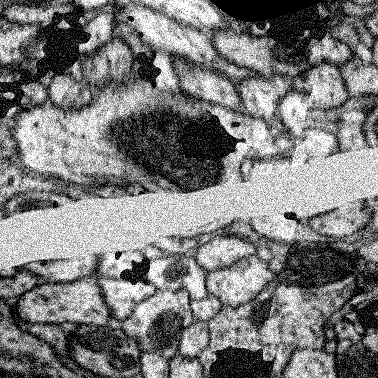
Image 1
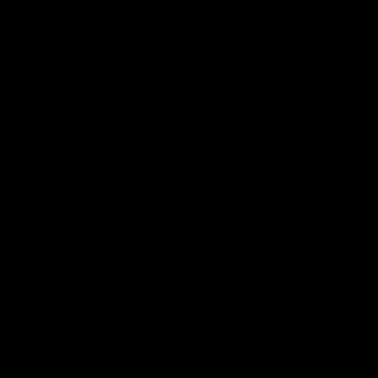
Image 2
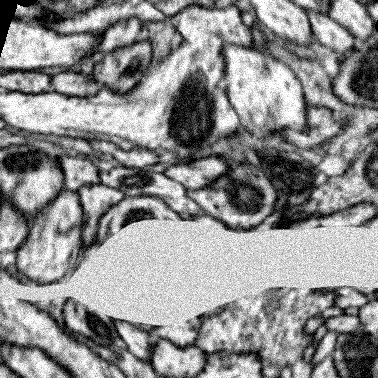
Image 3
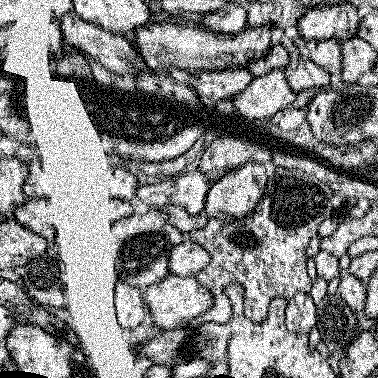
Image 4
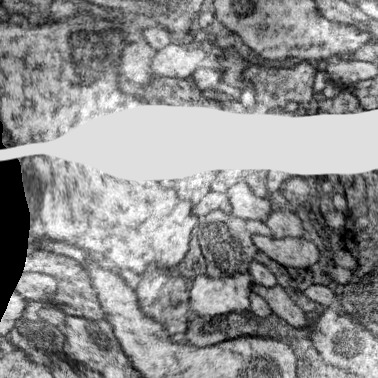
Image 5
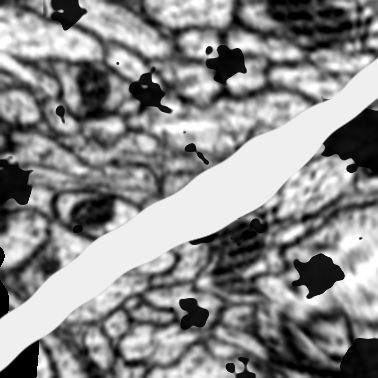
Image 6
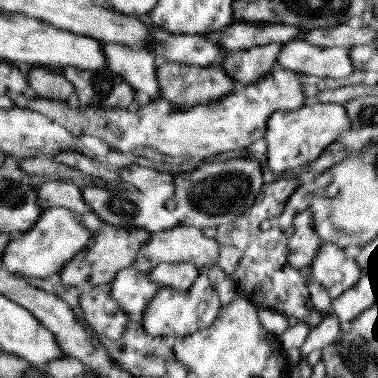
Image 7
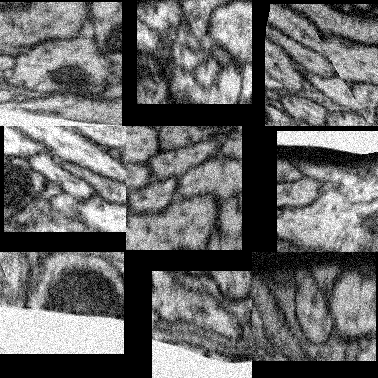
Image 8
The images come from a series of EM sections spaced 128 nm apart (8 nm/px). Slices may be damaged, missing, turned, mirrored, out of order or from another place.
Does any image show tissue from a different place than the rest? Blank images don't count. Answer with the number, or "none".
5

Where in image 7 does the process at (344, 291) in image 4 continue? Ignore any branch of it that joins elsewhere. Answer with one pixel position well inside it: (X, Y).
(335, 271)

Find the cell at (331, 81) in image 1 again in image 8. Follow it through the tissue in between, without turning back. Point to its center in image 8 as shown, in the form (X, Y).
(225, 177)

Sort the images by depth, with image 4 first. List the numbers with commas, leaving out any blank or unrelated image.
4, 1, 3, 7, 6, 8

